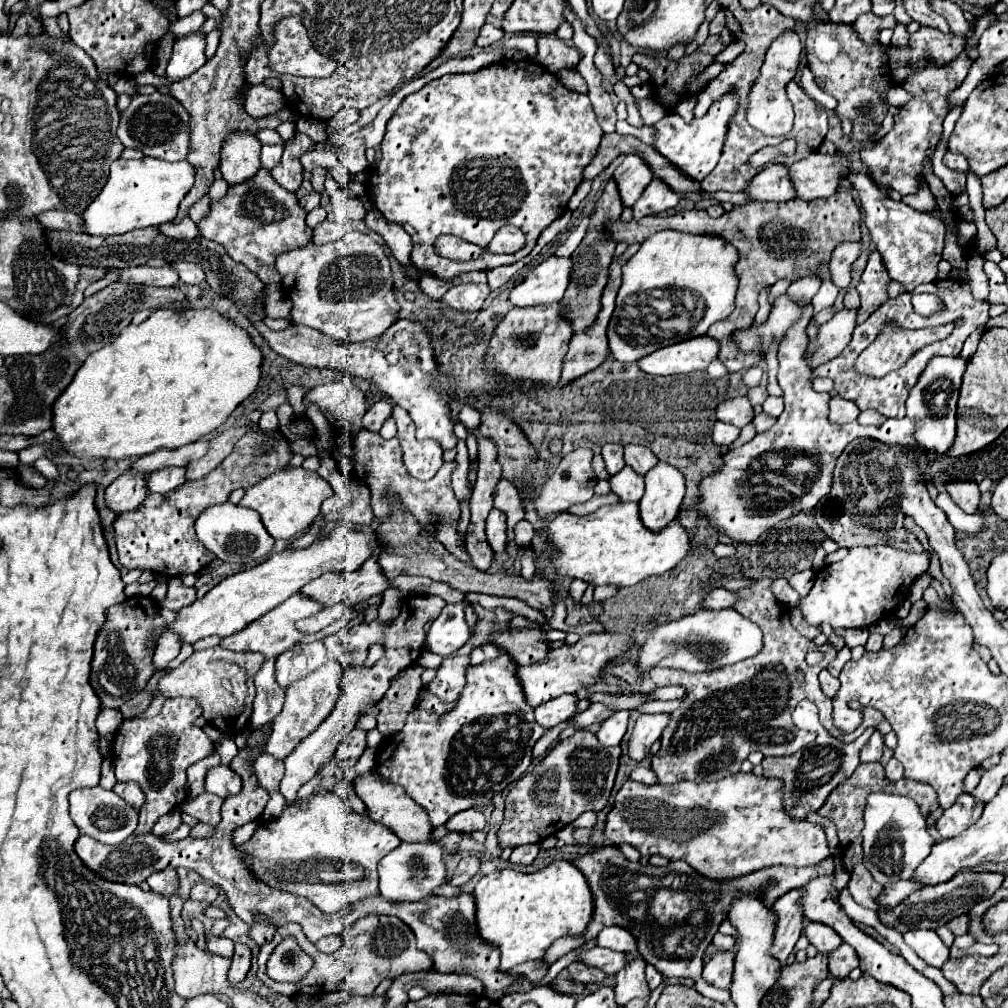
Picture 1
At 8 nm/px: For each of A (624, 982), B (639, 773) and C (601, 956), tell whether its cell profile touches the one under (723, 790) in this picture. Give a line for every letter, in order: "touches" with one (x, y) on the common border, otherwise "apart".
A: apart
B: touches (642, 782)
C: apart

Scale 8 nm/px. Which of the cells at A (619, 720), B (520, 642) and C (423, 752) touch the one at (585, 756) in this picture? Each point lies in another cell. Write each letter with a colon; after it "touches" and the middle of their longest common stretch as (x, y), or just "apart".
A: touches (599, 742)
B: apart
C: touches (519, 778)

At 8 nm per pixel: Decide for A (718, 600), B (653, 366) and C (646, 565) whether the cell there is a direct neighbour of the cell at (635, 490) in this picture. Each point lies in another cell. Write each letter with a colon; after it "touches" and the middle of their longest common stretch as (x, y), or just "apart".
A: apart
B: apart
C: touches (629, 500)

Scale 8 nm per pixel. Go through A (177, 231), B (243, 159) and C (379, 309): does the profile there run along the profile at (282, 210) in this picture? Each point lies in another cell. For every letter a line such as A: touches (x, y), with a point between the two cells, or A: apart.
A: touches (198, 228)
B: touches (247, 180)
C: touches (281, 253)

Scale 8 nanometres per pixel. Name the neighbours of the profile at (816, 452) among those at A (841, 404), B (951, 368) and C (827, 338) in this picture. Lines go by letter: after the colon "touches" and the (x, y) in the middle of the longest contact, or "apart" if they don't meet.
A: touches (833, 422)
B: touches (912, 431)
C: touches (807, 357)

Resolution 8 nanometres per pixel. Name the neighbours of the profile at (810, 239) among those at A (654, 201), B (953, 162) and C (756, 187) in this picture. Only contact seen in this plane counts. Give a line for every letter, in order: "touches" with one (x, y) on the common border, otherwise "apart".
A: touches (648, 215)
B: apart
C: touches (774, 200)

